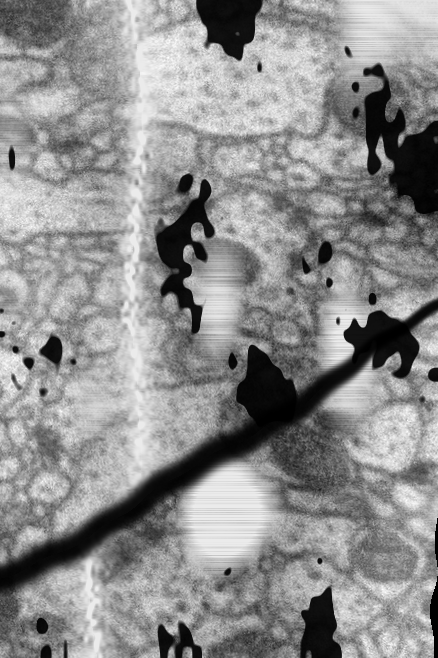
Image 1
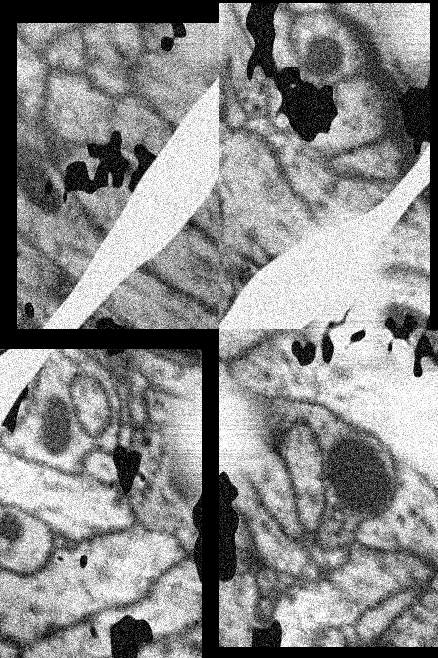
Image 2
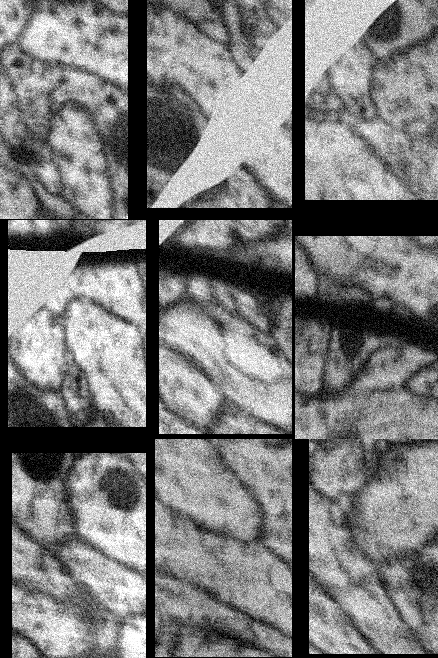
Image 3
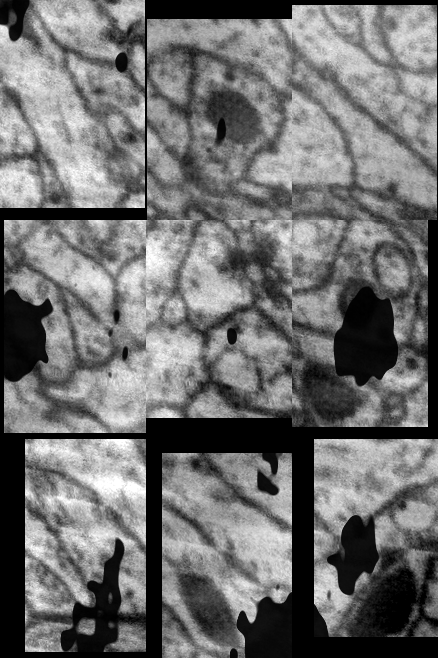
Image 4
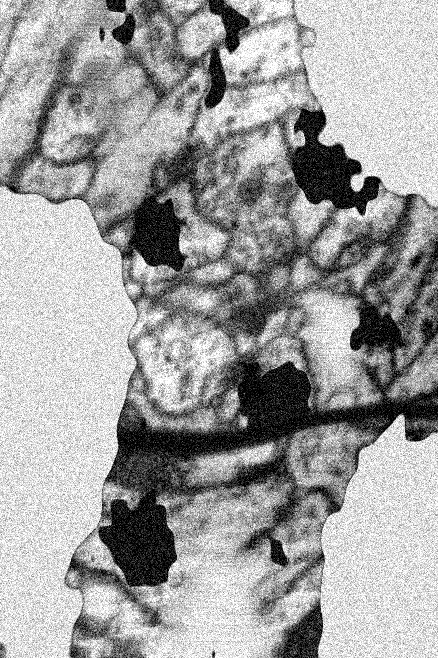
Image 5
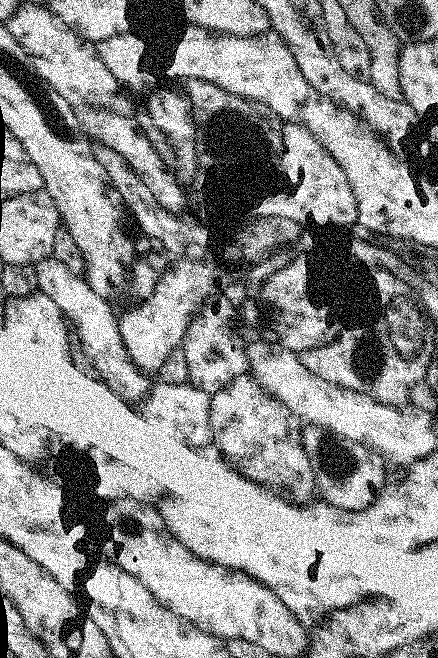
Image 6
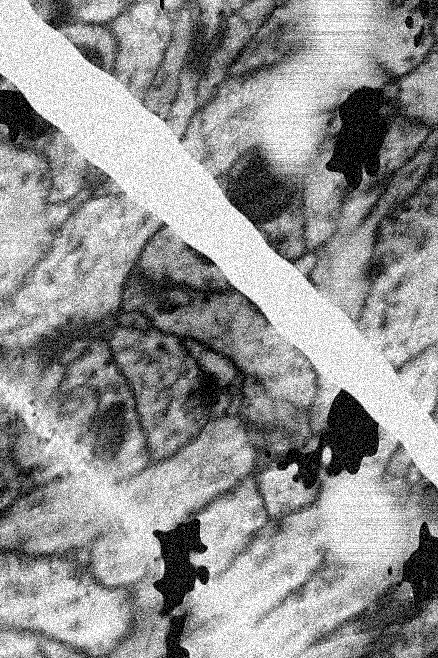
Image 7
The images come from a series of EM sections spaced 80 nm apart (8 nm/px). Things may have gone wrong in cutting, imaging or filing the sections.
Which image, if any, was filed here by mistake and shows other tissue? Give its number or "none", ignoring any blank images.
1

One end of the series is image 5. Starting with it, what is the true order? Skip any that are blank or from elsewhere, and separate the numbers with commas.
5, 4, 6, 2, 7, 3

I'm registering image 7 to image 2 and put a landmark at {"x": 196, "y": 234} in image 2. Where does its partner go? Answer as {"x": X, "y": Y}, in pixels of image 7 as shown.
{"x": 227, "y": 568}

